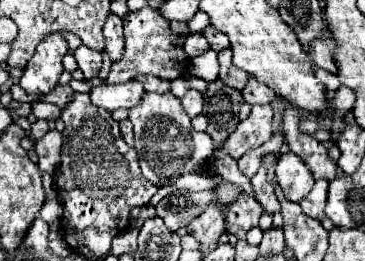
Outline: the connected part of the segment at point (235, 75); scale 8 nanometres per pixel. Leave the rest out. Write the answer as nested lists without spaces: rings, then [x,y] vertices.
[[[230,49],[220,51],[220,53],[218,53],[218,61],[220,61],[220,75],[218,75],[218,79],[220,79],[226,87],[232,87],[232,89],[242,91],[242,89],[246,87],[248,75],[242,73],[238,67],[232,65],[232,51],[230,51]]]

